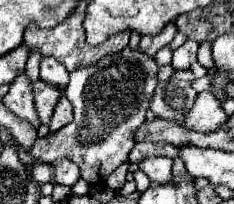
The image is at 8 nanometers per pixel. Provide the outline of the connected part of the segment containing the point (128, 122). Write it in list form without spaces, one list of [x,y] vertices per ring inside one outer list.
[[[130,47],[106,55],[96,65],[78,67],[70,73],[70,81],[64,91],[74,107],[74,121],[44,139],[38,137],[26,153],[44,163],[52,163],[60,157],[72,159],[78,163],[82,179],[86,179],[90,185],[102,183],[120,163],[128,161],[128,153],[136,145],[134,131],[146,119],[156,85],[156,59]]]

